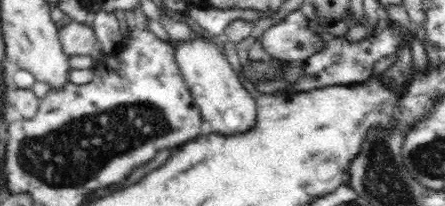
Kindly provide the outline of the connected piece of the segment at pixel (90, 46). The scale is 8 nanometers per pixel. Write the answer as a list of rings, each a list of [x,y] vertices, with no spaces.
[[[71,21],[58,31],[64,53],[71,55],[91,55],[96,47],[96,34],[90,25]]]

